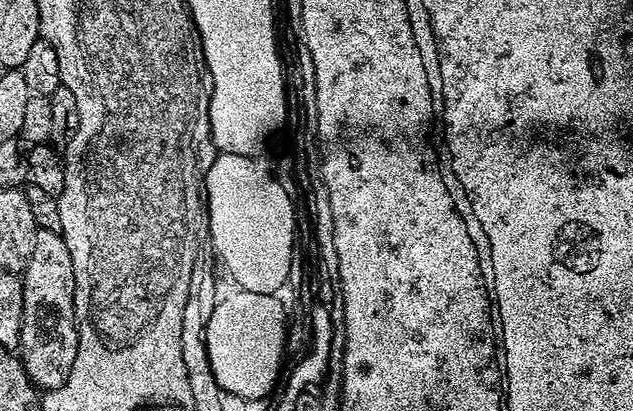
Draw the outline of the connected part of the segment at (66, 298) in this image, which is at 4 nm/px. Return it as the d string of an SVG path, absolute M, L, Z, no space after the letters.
M28 260L22 273L24 286L23 326L21 327L21 356L23 367L32 384L42 391L57 389L67 380L78 354L78 328L74 314L74 267L70 264L33 264Z

